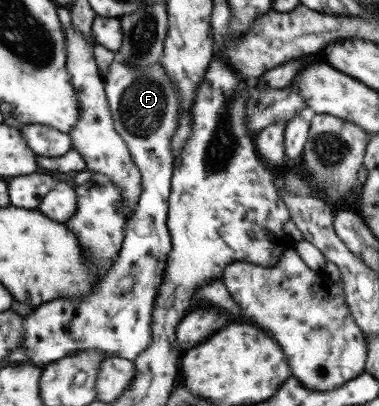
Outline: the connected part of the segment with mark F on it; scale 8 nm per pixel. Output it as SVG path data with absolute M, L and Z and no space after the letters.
M113 59L101 79L113 129L125 142L129 155L139 170L141 193L133 213L125 220L119 253L98 283L98 288L78 302L71 298L57 298L39 304L31 313L24 315L24 339L20 347L27 349L25 362L41 369L50 361L71 355L80 349L99 350L106 357L118 357L129 361L140 355L151 341L153 302L164 278L167 254L171 249L166 217L174 160L170 143L178 122L179 96L159 62L143 69L133 69L122 61Z

